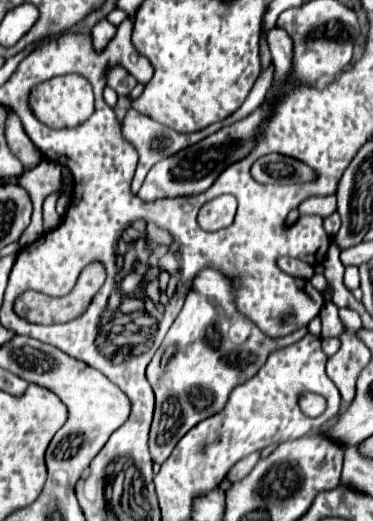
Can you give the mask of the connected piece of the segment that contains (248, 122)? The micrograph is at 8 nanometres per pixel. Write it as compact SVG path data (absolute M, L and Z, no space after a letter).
M271 89L267 93L267 99L265 103L249 117L229 125L229 127L223 127L219 129L217 133L205 137L203 141L195 143L195 145L189 145L181 151L177 151L175 155L169 155L165 159L161 159L151 171L149 175L145 177L145 183L141 187L141 199L143 201L155 201L155 199L161 199L161 197L181 197L181 195L197 195L201 191L207 191L207 187L217 179L217 175L229 165L229 163L235 163L235 159L243 159L251 147L255 145L255 135L257 135L257 129L259 129L259 123L267 117L269 113L269 107L271 107L271 101L275 97L275 91Z

